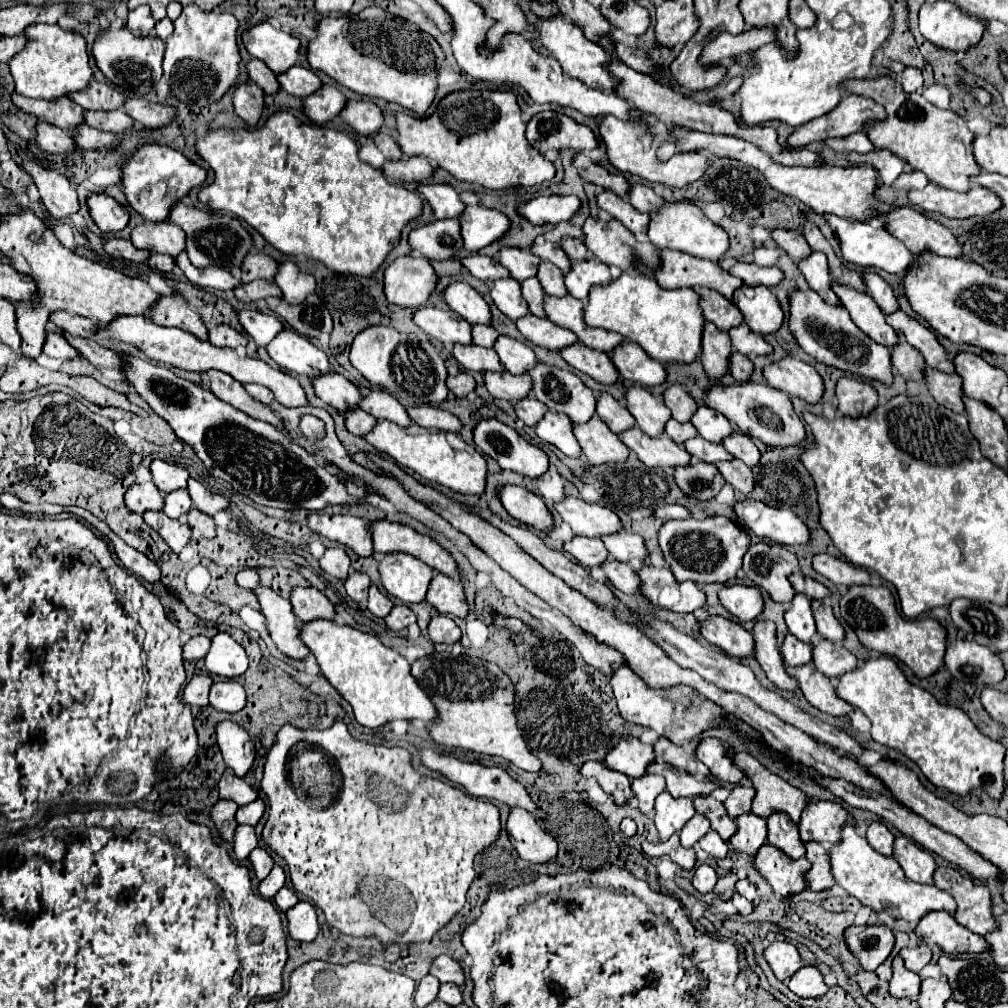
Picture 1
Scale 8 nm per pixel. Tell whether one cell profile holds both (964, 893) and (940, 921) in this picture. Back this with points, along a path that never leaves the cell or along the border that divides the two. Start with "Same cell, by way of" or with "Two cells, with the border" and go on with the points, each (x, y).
Two cells, with the border (953, 915), (953, 918), (961, 926), (985, 937)

